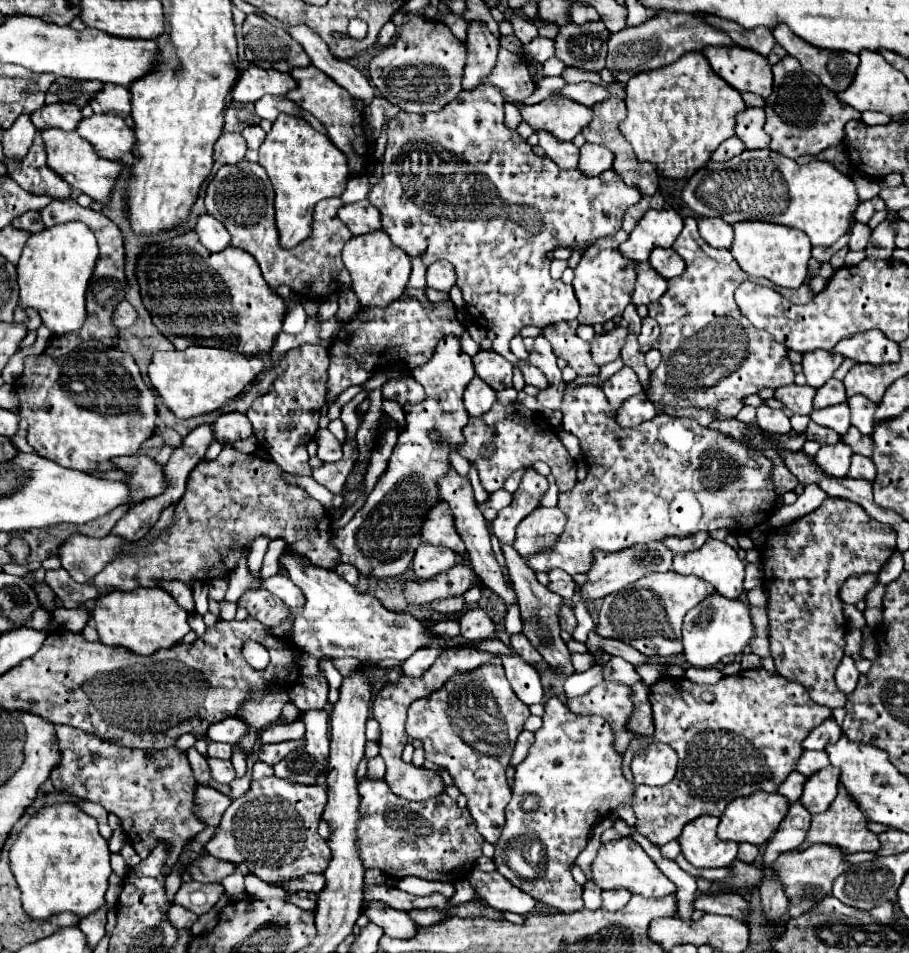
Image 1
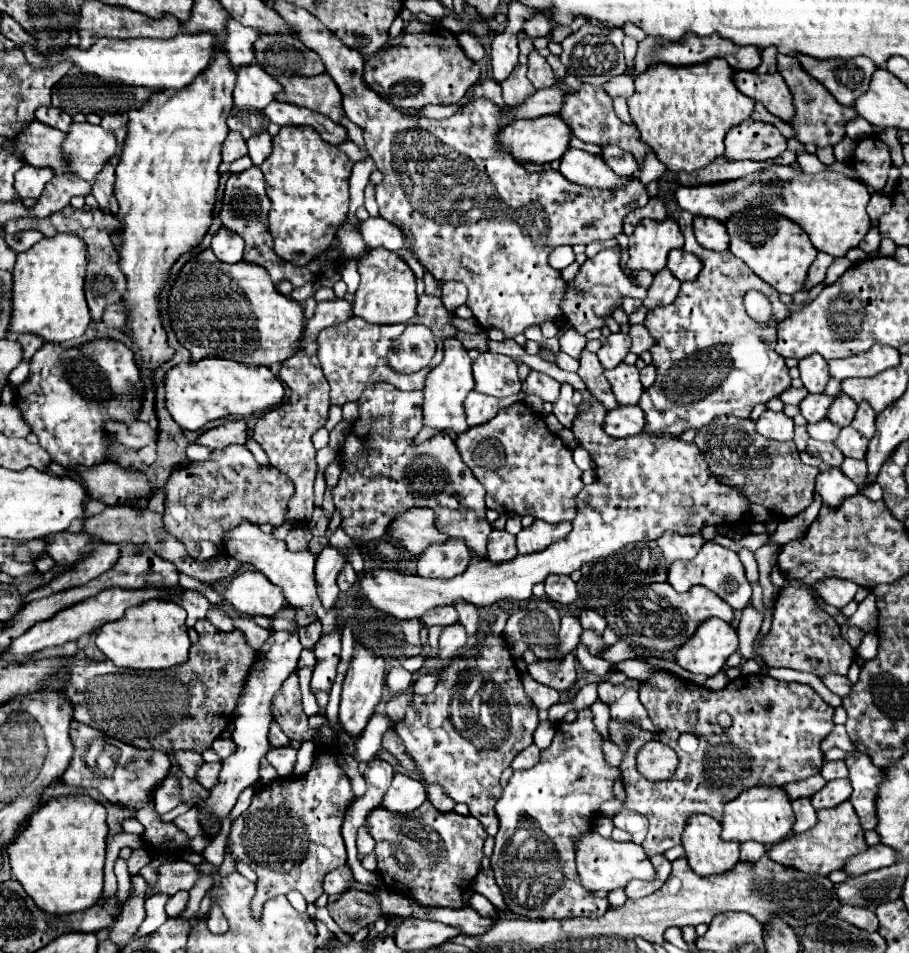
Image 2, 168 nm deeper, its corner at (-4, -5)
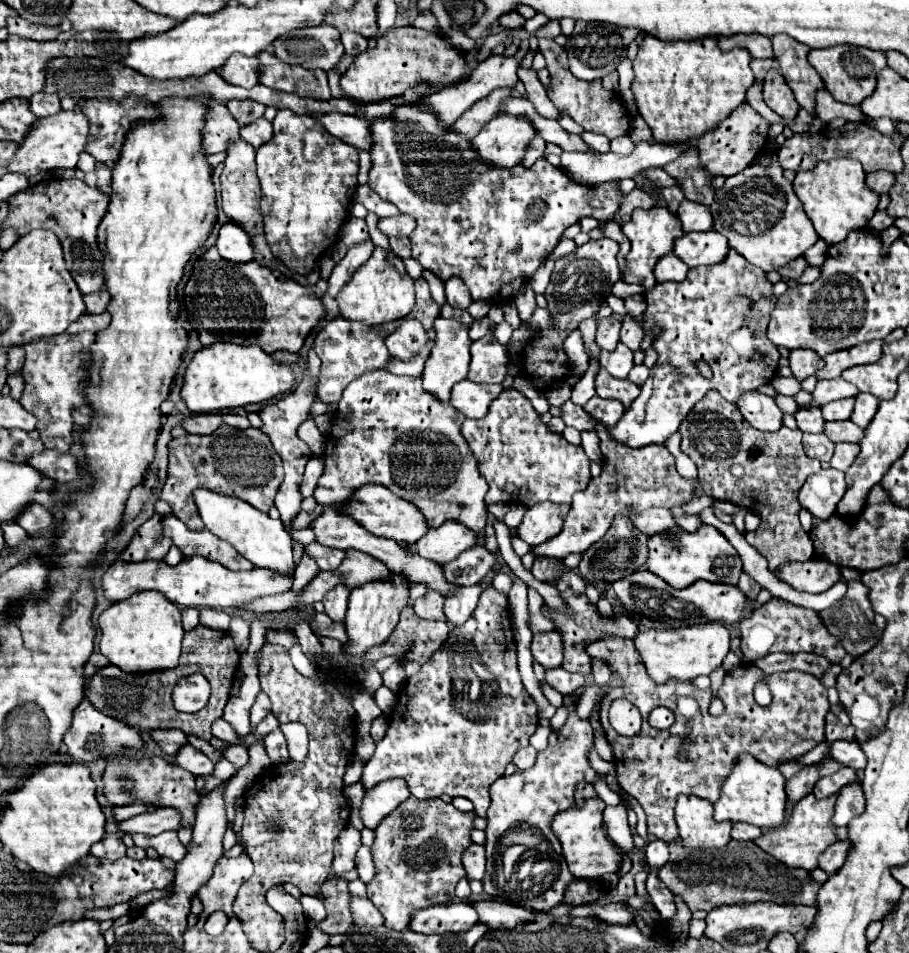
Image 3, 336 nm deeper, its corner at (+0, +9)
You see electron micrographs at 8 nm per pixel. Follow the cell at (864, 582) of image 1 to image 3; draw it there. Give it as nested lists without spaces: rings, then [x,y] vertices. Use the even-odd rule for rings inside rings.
[[[816,558],[796,564],[784,564],[784,568],[780,568],[776,578],[792,586],[794,590],[820,594],[840,580],[840,570],[836,564],[828,564],[826,560]]]

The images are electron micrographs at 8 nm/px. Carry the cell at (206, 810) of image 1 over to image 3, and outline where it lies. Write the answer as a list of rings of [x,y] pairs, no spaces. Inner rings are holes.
[[[156,808],[148,810],[140,816],[132,816],[124,822],[118,822],[118,828],[124,834],[146,834],[146,836],[156,836],[166,830],[180,830],[180,814],[172,808]]]

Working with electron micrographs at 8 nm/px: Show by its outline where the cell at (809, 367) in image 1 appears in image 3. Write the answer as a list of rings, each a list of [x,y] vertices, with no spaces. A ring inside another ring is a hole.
[[[792,350],[790,352],[790,356],[788,356],[788,360],[790,360],[790,370],[792,370],[792,376],[796,378],[796,380],[806,380],[808,376],[814,376],[822,366],[824,366],[824,362],[822,362],[822,358],[816,354],[816,352],[812,352],[812,350]]]

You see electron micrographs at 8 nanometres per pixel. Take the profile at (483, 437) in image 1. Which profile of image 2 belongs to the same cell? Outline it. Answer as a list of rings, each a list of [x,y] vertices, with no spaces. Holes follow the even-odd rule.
[[[516,402],[498,412],[492,422],[472,426],[456,438],[464,464],[486,488],[486,506],[500,514],[530,514],[546,522],[572,520],[574,496],[582,490],[582,470],[572,460],[572,450],[548,430],[542,416],[526,402]]]

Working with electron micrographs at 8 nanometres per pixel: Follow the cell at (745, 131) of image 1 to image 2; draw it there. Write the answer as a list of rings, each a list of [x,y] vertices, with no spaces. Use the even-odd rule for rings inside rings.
[[[746,120],[726,134],[726,152],[730,160],[774,160],[786,150],[786,138],[768,122]]]

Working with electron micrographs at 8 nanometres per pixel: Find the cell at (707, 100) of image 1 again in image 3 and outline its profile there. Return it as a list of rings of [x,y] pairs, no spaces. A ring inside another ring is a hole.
[[[644,36],[634,60],[632,92],[638,112],[658,142],[684,142],[700,138],[712,130],[732,108],[746,100],[746,90],[754,84],[750,52],[746,48],[722,50],[716,38],[692,44],[664,44],[654,36]]]

